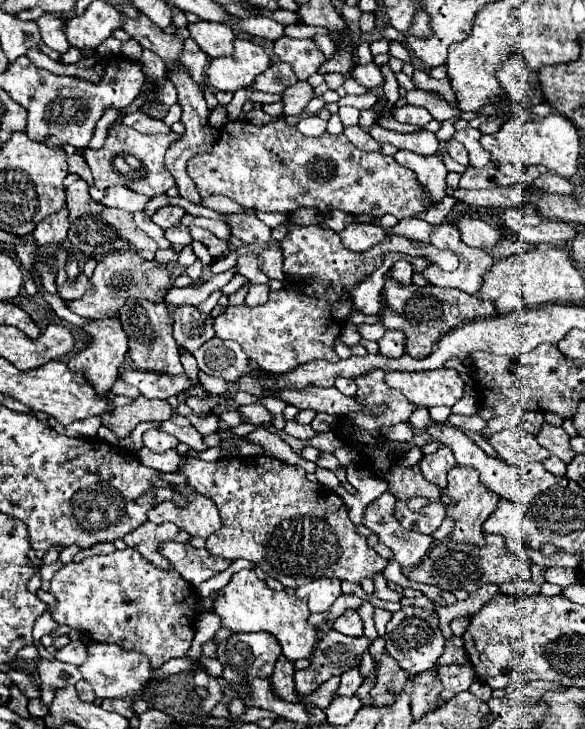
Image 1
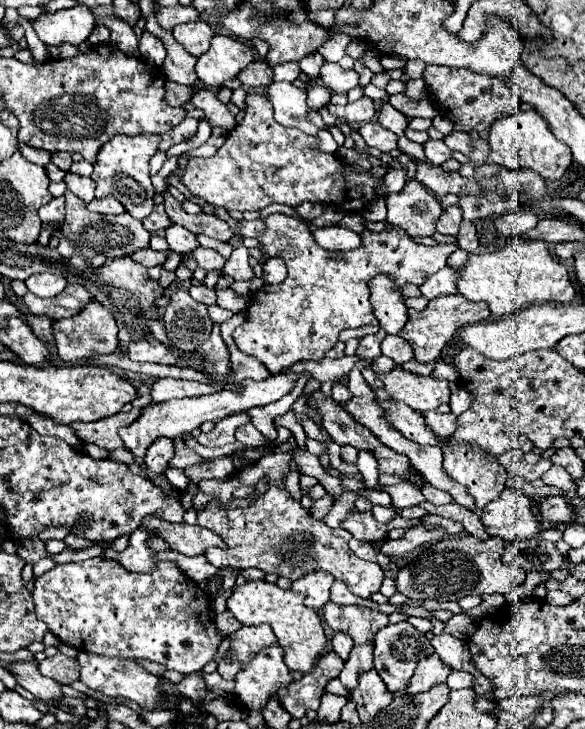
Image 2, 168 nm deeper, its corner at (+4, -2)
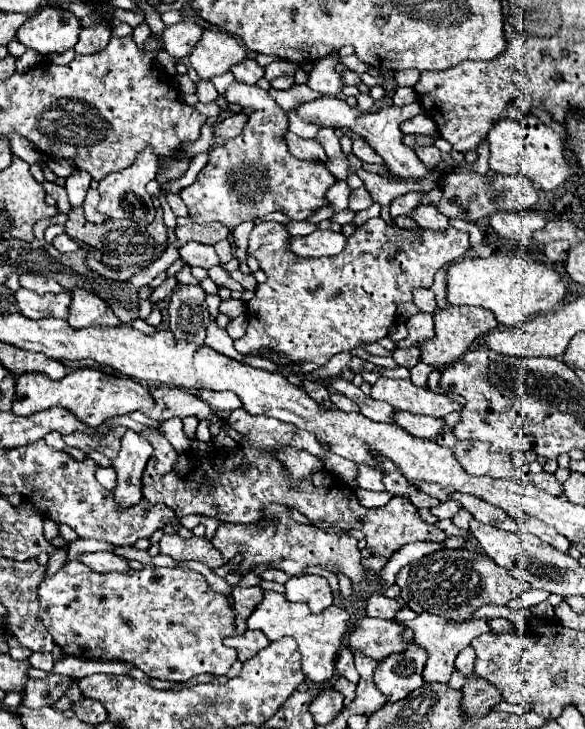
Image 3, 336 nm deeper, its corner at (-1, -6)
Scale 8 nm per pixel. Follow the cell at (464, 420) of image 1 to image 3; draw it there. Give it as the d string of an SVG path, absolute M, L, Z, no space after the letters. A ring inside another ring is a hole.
M395 412L393 422L417 438L437 438L443 432L445 420L435 420L431 416L413 416L409 412Z

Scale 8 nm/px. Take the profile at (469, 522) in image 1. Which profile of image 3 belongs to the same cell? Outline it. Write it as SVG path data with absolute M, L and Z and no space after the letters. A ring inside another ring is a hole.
M443 432L435 438L437 444L453 448L455 458L467 474L485 474L491 478L511 478L511 454L491 452L487 442L457 440L453 432Z

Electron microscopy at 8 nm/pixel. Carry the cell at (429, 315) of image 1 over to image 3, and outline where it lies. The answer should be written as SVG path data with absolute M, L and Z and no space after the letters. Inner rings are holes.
M463 306L463 308L447 308L447 310L435 310L435 338L427 340L421 346L421 360L429 366L447 366L461 358L467 348L473 344L475 338L493 332L499 326L495 316L477 306Z

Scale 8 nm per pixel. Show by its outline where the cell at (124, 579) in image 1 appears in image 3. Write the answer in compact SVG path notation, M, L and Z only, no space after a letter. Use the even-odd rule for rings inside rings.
M73 560L65 562L53 576L47 576L39 586L39 618L53 636L55 644L69 656L91 660L129 662L151 678L169 682L189 682L199 674L225 676L237 660L233 648L225 648L223 640L235 634L235 608L227 594L209 588L207 580L185 566L95 574Z

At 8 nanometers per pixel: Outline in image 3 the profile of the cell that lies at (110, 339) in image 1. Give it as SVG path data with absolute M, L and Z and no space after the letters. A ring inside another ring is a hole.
M73 288L67 290L71 294L71 304L69 304L69 326L73 328L91 328L91 326L117 326L121 320L113 314L113 310L101 300L95 292L83 290L83 288Z

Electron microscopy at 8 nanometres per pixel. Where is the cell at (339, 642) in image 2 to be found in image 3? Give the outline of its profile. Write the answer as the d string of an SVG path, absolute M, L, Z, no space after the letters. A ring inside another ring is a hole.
M341 648L341 652L339 652L337 674L343 676L343 678L347 678L353 684L359 682L359 676L357 676L357 670L355 670L355 664L353 664L353 654L351 654L349 648Z

